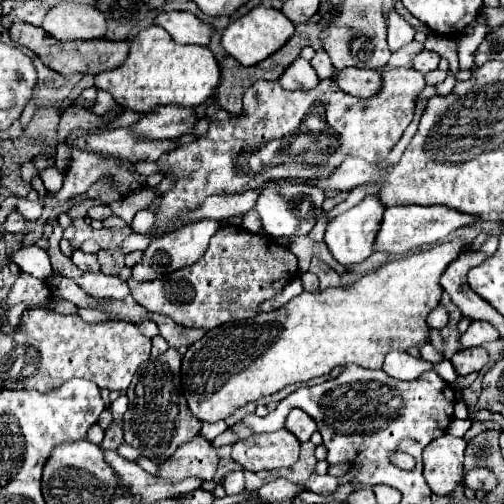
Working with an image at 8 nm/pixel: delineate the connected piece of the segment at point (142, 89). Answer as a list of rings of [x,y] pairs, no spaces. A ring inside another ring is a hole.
[[[151,25],[129,41],[129,57],[113,71],[95,75],[95,87],[109,91],[123,109],[137,113],[151,111],[157,105],[203,105],[219,83],[219,65],[213,53],[203,45],[177,45],[163,27]]]

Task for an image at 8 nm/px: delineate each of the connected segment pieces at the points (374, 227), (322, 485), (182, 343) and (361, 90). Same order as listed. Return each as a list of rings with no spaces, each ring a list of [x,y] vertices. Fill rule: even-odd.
[[[365,195],[359,205],[351,207],[349,211],[345,211],[345,213],[341,213],[335,219],[329,221],[327,231],[325,231],[325,243],[327,243],[329,251],[331,251],[331,255],[341,265],[361,263],[363,259],[367,259],[371,255],[375,235],[377,235],[377,231],[381,227],[383,211],[385,211],[385,205],[381,205],[381,199],[377,195]]]
[[[325,473],[325,475],[311,475],[309,481],[305,483],[305,489],[313,491],[313,493],[319,493],[323,497],[333,495],[337,487],[339,487],[339,477],[329,475],[329,473]]]
[[[149,313],[149,319],[157,323],[159,335],[169,343],[169,347],[175,347],[175,349],[189,347],[191,343],[195,343],[197,339],[201,339],[205,335],[203,329],[185,329],[185,327],[177,325],[171,317],[165,317],[159,313]]]
[[[341,69],[333,83],[355,97],[371,97],[381,87],[381,73],[369,69]]]

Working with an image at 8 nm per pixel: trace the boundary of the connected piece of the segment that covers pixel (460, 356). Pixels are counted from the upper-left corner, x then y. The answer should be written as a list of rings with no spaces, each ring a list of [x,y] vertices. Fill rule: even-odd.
[[[485,347],[461,349],[451,357],[451,363],[459,375],[469,375],[473,371],[481,371],[481,367],[489,361],[489,353]]]

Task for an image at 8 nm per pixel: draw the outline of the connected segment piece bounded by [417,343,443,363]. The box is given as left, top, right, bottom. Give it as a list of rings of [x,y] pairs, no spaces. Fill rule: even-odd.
[[[423,343],[421,347],[417,347],[419,349],[419,353],[421,353],[421,357],[425,359],[425,361],[431,361],[431,363],[439,363],[443,357],[431,347],[431,343]]]

